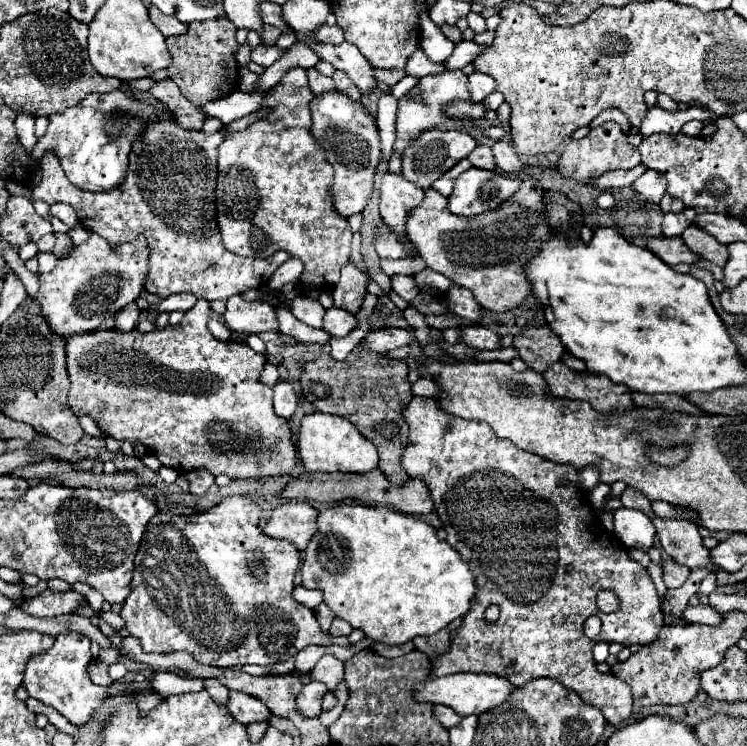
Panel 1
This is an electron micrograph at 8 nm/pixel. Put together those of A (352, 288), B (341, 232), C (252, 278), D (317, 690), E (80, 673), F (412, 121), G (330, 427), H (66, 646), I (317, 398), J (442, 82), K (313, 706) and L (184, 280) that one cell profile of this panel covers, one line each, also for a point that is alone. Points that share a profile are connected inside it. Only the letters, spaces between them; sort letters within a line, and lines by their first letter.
A
B
C L
D K
E H
F J
G
I

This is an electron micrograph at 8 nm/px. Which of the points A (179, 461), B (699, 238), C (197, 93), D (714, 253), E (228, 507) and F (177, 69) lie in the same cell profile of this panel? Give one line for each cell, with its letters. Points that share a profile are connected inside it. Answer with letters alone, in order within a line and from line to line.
A
B D
C F
E

